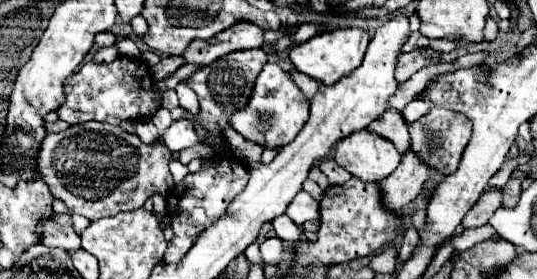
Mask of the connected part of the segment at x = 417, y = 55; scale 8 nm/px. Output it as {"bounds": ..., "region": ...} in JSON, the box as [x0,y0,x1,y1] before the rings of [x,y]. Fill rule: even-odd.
{"bounds":[395,48,441,84],"region":[[[415,48],[407,54],[399,56],[399,64],[395,70],[395,78],[399,84],[403,84],[409,76],[413,76],[417,70],[431,66],[431,64],[439,64],[441,62],[441,52],[431,50],[431,48]]]}

